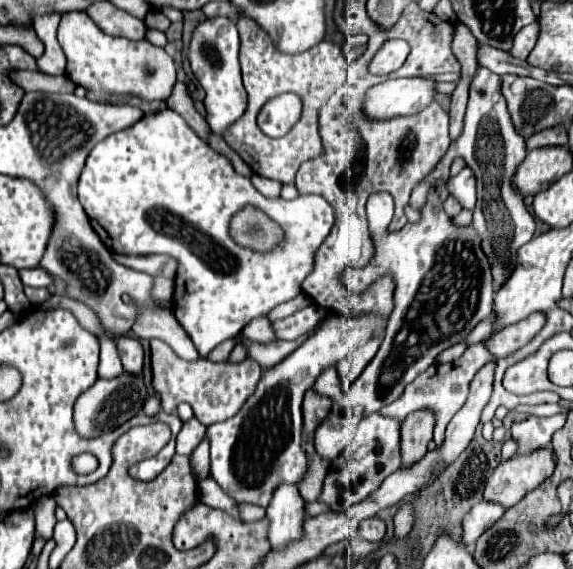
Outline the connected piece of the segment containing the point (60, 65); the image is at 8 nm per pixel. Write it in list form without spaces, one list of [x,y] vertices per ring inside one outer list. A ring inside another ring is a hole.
[[[42,32],[42,42],[46,46],[46,52],[42,58],[38,58],[38,70],[40,72],[66,72],[66,56],[56,40],[56,32]]]

